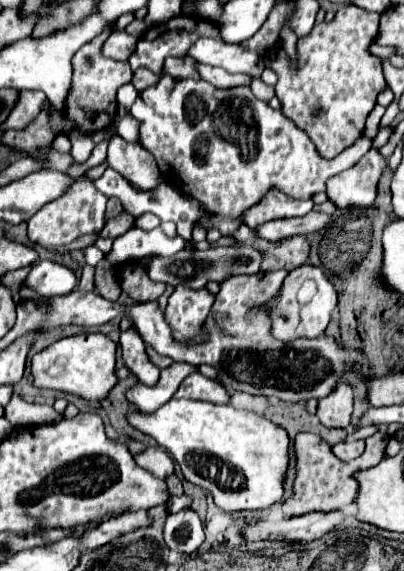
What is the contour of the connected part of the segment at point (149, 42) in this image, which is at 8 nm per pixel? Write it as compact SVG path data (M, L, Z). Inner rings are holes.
M176 16L166 22L166 26L154 26L146 30L128 62L132 70L144 66L160 74L164 58L186 56L192 42L196 42L200 36L218 38L218 26L204 18L190 18L186 22L186 16Z

